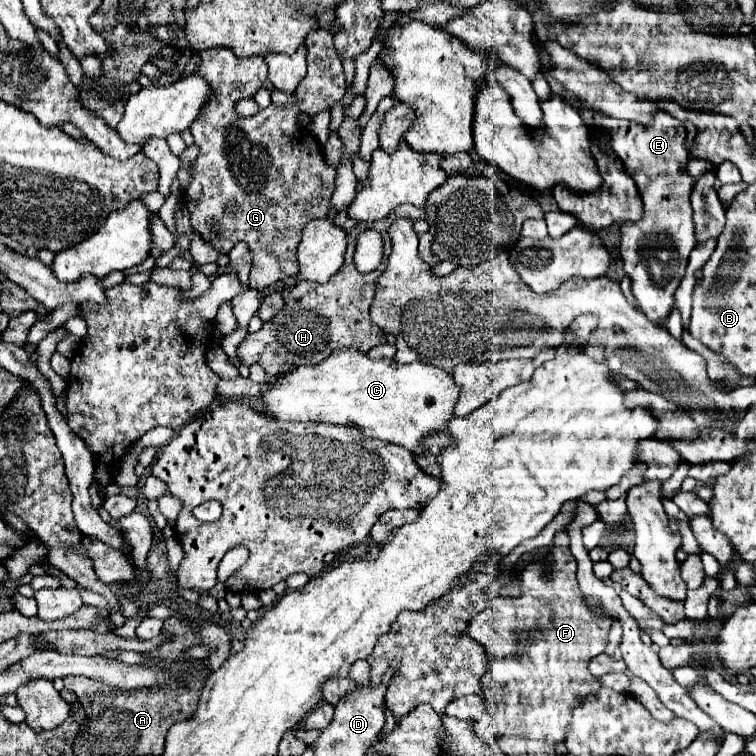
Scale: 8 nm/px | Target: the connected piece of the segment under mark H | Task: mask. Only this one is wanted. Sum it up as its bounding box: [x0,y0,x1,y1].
[237,223,387,379]

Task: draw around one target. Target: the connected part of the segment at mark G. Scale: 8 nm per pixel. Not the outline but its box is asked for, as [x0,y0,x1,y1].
[181,29,347,289]

